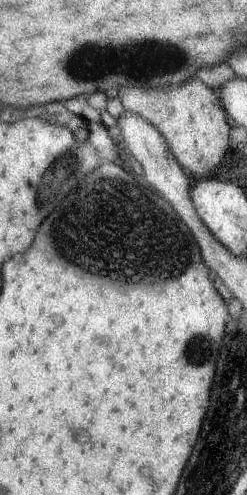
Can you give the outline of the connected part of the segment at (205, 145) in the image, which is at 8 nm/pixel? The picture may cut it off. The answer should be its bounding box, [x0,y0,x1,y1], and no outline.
[119,76,231,176]

